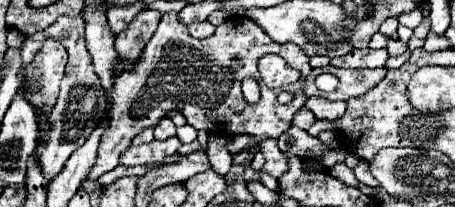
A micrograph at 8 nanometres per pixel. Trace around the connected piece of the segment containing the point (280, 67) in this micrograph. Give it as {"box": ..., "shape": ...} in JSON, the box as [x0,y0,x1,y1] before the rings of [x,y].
{"box":[259,56,301,88],"shape":[[[263,56],[259,60],[259,74],[263,84],[269,88],[281,88],[285,84],[295,84],[301,80],[301,74],[289,68],[279,56]]]}

